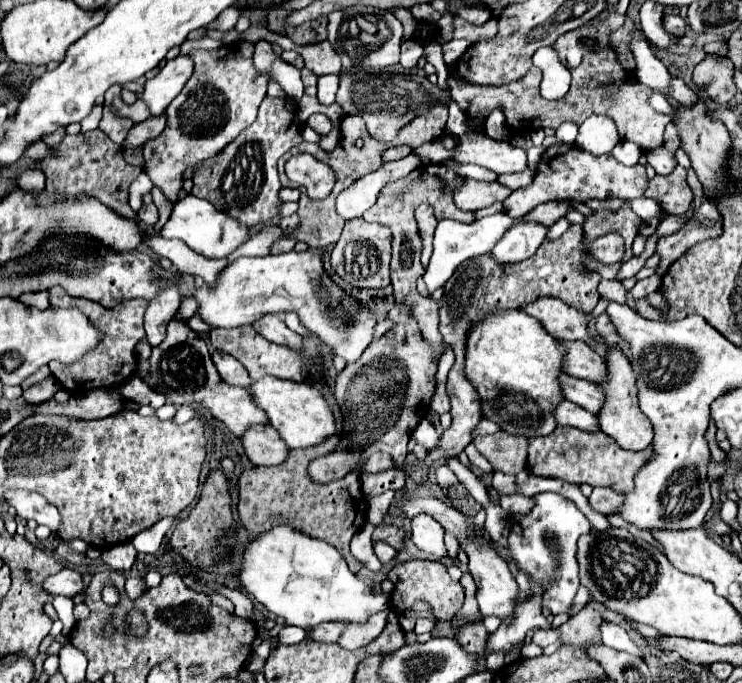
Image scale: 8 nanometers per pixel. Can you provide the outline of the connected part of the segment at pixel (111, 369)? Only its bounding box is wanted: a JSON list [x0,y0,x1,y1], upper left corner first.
[19,287,145,395]

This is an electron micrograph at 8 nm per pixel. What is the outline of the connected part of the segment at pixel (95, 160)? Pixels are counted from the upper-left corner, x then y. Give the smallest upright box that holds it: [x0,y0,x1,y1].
[35,129,141,221]

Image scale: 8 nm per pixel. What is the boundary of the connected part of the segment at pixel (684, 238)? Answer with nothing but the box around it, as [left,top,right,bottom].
[655,215,723,277]

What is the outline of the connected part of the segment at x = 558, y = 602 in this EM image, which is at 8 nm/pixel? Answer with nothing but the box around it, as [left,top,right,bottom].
[507,493,591,615]

